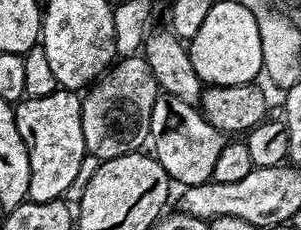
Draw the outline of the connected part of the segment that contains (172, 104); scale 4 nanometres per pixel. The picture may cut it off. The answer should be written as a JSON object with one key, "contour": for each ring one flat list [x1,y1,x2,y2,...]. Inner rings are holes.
{"contour":[[162,93,152,107,148,143,150,147,154,146,152,154,160,165,164,165,171,181,188,188,213,180,213,169,219,160,224,135,203,117,195,104]]}

